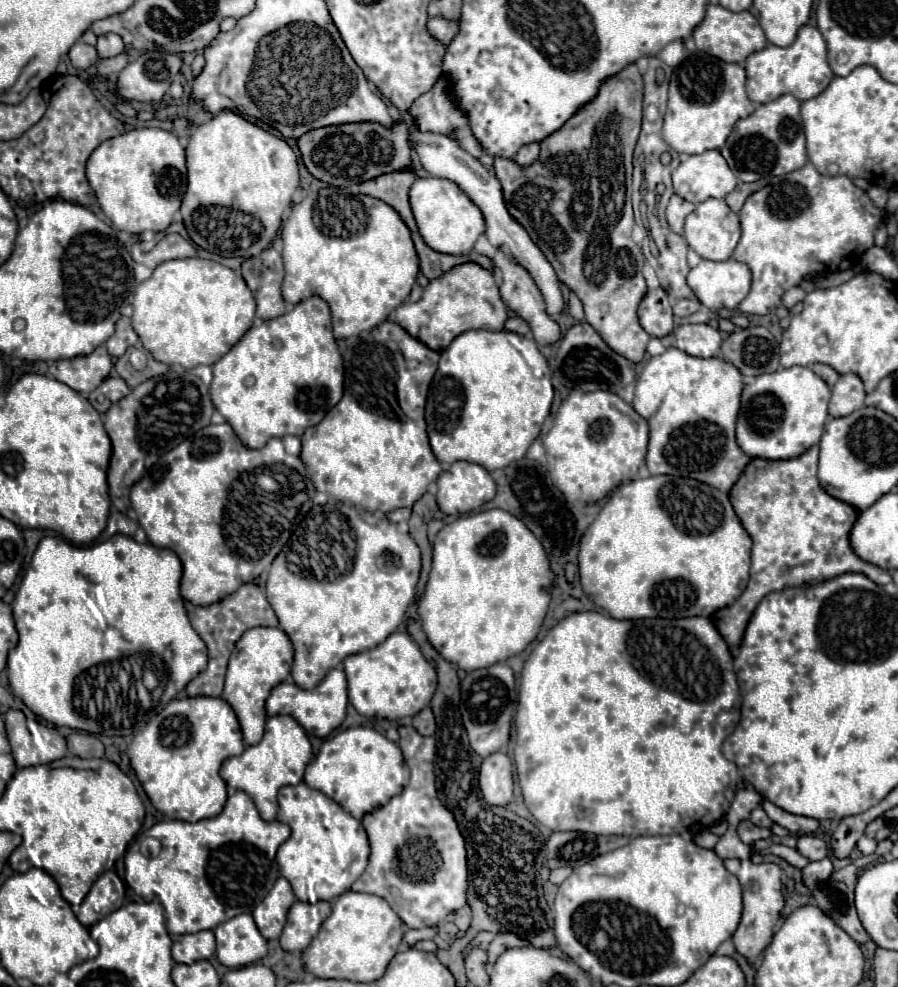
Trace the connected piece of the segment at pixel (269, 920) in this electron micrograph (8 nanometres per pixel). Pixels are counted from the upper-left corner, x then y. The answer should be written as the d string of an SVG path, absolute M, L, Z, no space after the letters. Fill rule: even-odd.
M279 877L273 889L269 891L269 895L253 911L253 919L265 939L279 939L285 925L287 911L293 905L293 901L295 895L289 881L285 877Z

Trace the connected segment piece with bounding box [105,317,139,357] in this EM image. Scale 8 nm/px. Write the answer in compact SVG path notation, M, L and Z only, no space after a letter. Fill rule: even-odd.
M121 317L121 319L117 321L117 325L115 325L115 333L107 339L105 347L107 347L109 355L121 357L121 355L123 355L129 347L133 347L137 341L139 341L139 337L137 337L137 333L135 333L133 327L131 327L129 317Z

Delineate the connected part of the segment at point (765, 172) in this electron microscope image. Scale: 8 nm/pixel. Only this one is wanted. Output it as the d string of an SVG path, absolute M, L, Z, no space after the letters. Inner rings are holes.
M781 95L779 99L759 105L749 117L739 119L731 131L721 155L725 157L729 169L741 181L757 181L761 177L785 175L807 163L803 121L799 115L801 101L793 95Z

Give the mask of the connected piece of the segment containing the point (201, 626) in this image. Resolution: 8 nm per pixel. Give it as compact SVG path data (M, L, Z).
M245 583L235 593L223 597L221 601L217 601L213 605L207 605L207 607L185 601L185 609L187 609L189 621L193 623L193 629L197 631L197 635L201 635L201 639L207 645L207 653L209 653L207 669L201 675L197 675L197 679L193 679L185 689L189 697L221 697L227 661L229 661L229 655L231 655L237 639L253 627L277 627L279 625L265 593L255 583Z

